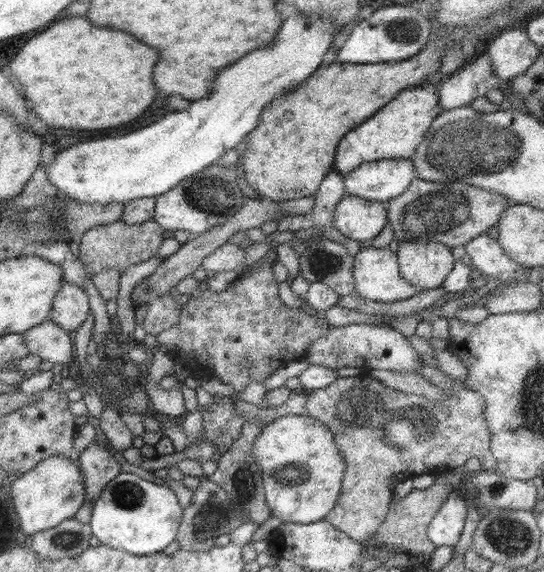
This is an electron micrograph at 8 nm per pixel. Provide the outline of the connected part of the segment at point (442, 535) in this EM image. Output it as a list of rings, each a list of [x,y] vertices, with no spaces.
[[[460,489],[448,495],[428,527],[428,538],[433,545],[454,547],[459,543],[468,505]]]

